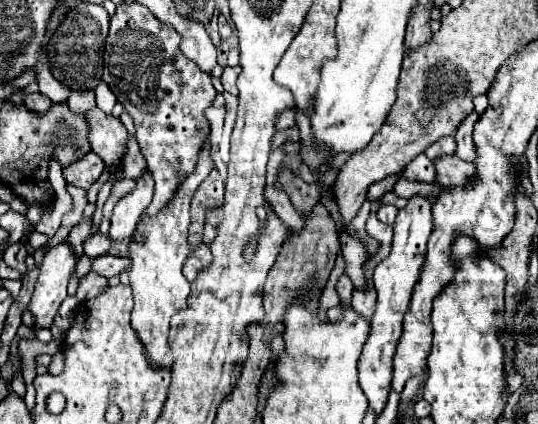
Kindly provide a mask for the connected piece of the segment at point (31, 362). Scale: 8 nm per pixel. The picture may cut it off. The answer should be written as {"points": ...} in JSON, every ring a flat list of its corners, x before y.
{"points":[[32,337,32,339,18,339,18,351,20,351,20,359,22,359,22,375,26,381,26,387,32,387,32,381,36,377,36,357,42,353,58,353,60,351,60,343,52,341,52,343,42,343,40,339]]}

